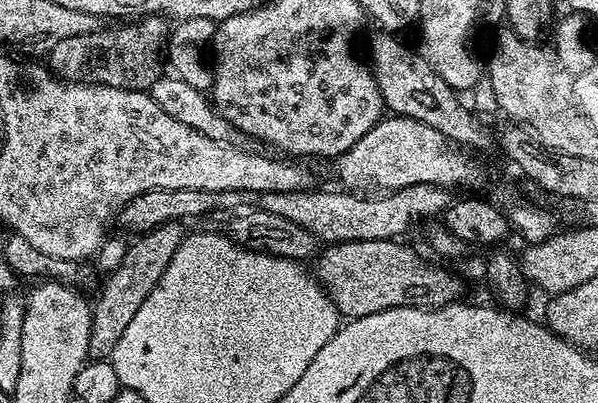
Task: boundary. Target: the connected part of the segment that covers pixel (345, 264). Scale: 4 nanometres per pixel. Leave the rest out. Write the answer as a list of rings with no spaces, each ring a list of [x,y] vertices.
[[[393,239],[348,241],[331,243],[317,252],[312,274],[336,305],[339,316],[351,320],[397,307],[433,309],[457,303],[463,298],[460,276],[425,263],[404,244]]]

